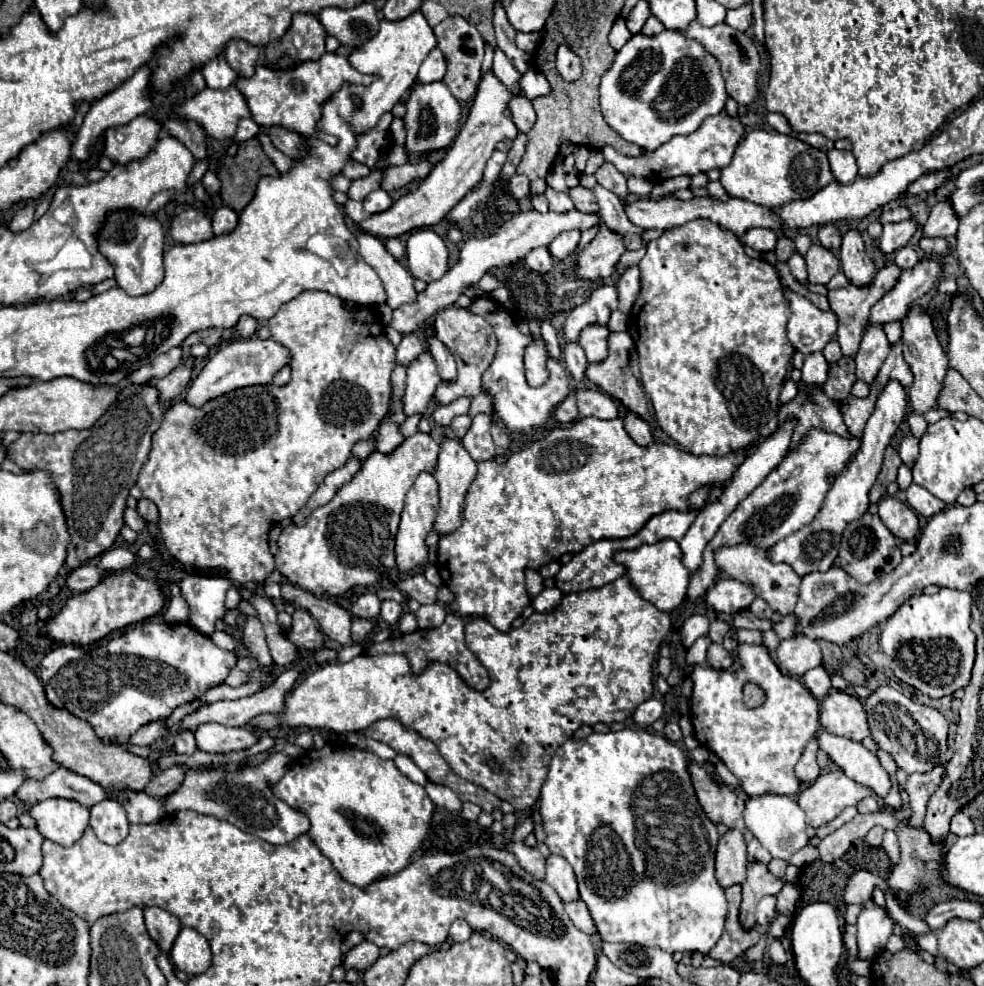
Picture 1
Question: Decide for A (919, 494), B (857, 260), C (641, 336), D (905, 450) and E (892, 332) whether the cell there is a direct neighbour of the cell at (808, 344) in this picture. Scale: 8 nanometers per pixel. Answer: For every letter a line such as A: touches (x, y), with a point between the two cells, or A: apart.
A: apart
B: apart
C: touches (788, 319)
D: apart
E: apart

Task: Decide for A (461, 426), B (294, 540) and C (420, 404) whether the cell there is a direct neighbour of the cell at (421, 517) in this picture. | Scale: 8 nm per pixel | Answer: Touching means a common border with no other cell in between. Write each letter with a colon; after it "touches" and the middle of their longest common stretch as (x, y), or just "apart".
A: apart
B: touches (400, 516)
C: apart

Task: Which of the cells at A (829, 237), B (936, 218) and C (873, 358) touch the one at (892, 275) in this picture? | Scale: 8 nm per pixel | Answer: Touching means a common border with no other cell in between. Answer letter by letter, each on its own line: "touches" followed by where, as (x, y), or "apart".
A: apart
B: apart
C: touches (861, 340)

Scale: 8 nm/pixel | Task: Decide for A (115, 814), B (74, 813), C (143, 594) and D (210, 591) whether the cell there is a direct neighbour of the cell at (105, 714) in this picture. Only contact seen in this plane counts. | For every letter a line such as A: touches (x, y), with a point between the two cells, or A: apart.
A: apart
B: apart
C: touches (109, 636)
D: touches (197, 629)

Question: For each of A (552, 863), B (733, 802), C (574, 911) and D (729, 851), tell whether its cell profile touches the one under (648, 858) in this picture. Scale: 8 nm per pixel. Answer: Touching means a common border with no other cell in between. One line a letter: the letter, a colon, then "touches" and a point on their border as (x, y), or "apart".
A: touches (572, 868)
B: touches (696, 796)
C: touches (589, 915)
D: touches (714, 865)

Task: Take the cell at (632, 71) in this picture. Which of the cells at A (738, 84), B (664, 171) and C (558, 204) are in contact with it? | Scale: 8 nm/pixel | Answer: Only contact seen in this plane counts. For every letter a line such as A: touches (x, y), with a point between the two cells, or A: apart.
A: touches (713, 57)
B: touches (684, 135)
C: apart

